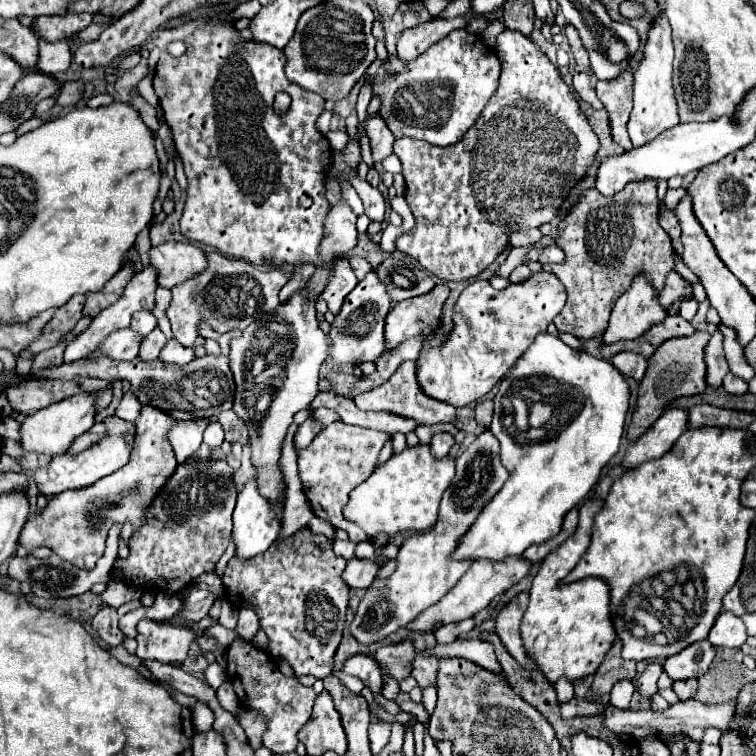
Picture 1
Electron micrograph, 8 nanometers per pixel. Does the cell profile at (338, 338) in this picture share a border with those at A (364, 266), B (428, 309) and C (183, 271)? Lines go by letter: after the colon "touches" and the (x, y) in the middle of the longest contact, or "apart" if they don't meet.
A: touches (365, 274)
B: touches (384, 326)
C: apart

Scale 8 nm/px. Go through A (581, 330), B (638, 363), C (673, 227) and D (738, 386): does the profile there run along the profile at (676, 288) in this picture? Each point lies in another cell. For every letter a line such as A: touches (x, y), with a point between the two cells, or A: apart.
A: touches (663, 280)
B: apart
C: apart
D: apart

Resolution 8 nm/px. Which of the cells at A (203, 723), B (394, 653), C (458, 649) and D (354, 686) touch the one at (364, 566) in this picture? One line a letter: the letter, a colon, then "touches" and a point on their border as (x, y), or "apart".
A: apart
B: apart
C: apart
D: apart

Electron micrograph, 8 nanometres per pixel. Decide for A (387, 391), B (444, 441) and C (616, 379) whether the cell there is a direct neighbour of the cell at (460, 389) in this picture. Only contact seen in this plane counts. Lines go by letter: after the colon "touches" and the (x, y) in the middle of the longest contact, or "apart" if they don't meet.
A: touches (427, 394)
B: apart
C: touches (521, 354)

